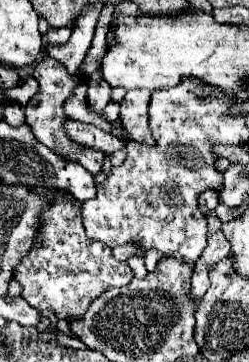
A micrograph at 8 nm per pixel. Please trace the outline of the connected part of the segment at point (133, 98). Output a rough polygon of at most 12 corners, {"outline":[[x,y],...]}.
{"outline":[[128,91],[120,101],[128,137],[154,145],[148,119],[150,91]]}

